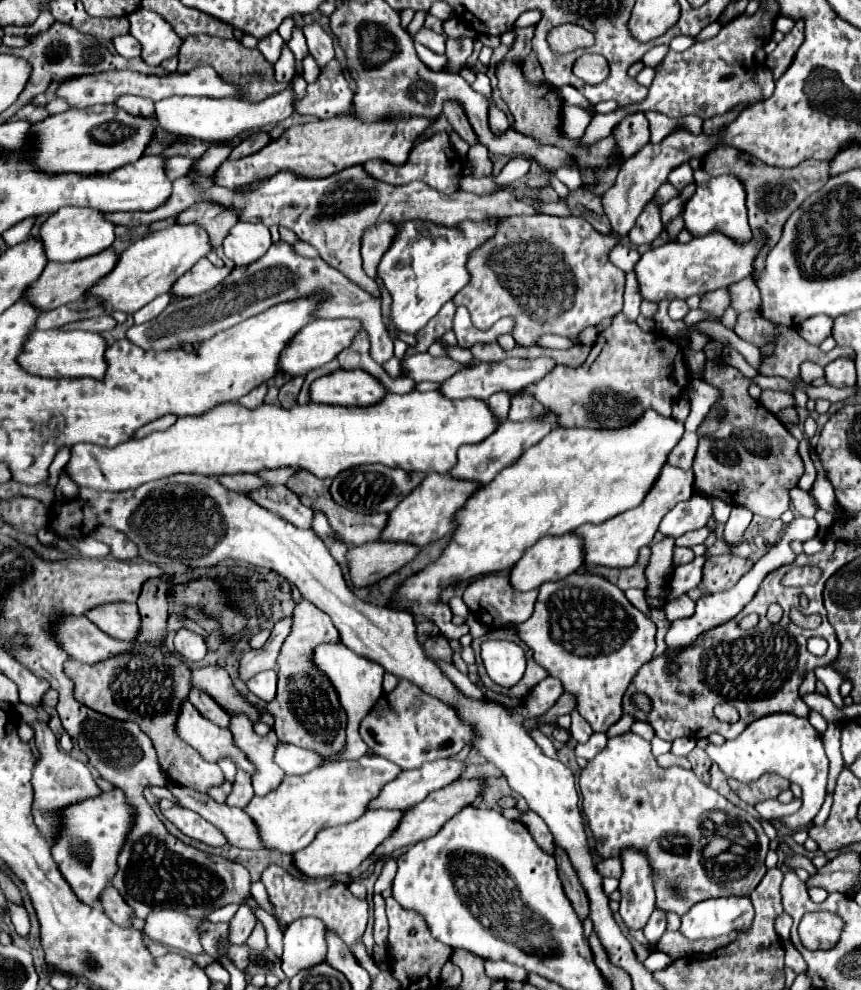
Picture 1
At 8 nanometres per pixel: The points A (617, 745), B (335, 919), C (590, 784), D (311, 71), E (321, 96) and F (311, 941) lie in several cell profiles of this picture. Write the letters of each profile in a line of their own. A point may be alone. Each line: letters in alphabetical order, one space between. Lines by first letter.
A C
B
D
E
F

